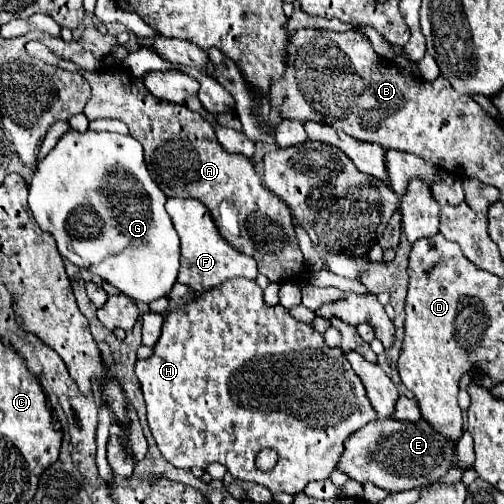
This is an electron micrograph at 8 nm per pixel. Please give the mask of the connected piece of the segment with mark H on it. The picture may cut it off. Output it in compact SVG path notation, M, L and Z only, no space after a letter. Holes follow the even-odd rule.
M247 278L229 280L223 286L197 296L193 302L171 310L163 320L163 332L161 332L161 338L155 346L153 356L147 358L147 360L137 360L135 366L137 366L137 378L139 378L141 388L143 388L143 396L145 396L145 402L147 402L147 420L149 420L151 434L153 434L157 446L159 446L159 452L163 454L163 458L169 464L173 464L175 468L189 470L189 468L195 468L195 466L207 468L209 464L219 462L235 478L267 486L273 494L279 494L279 492L299 494L299 492L303 492L307 482L327 480L329 474L337 466L337 458L343 452L345 438L349 434L353 434L355 430L363 428L373 418L377 418L373 406L369 404L369 398L365 394L365 388L363 388L361 380L357 378L357 374L353 374L353 368L347 362L341 348L329 348L319 332L315 332L309 324L303 324L303 322L297 322L295 318L291 318L291 314L283 306L275 306L275 308L267 306L263 302L263 290L255 284L255 280L247 280ZM263 448L273 448L279 456L277 466L271 472L263 472L255 466L255 456Z

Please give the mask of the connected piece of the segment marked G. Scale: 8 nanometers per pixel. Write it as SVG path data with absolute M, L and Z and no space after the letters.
M67 132L37 164L29 184L29 208L41 230L55 236L59 254L109 282L131 300L145 304L167 296L177 282L179 236L165 212L165 200L167 196L145 166L143 146L131 136L111 132Z

